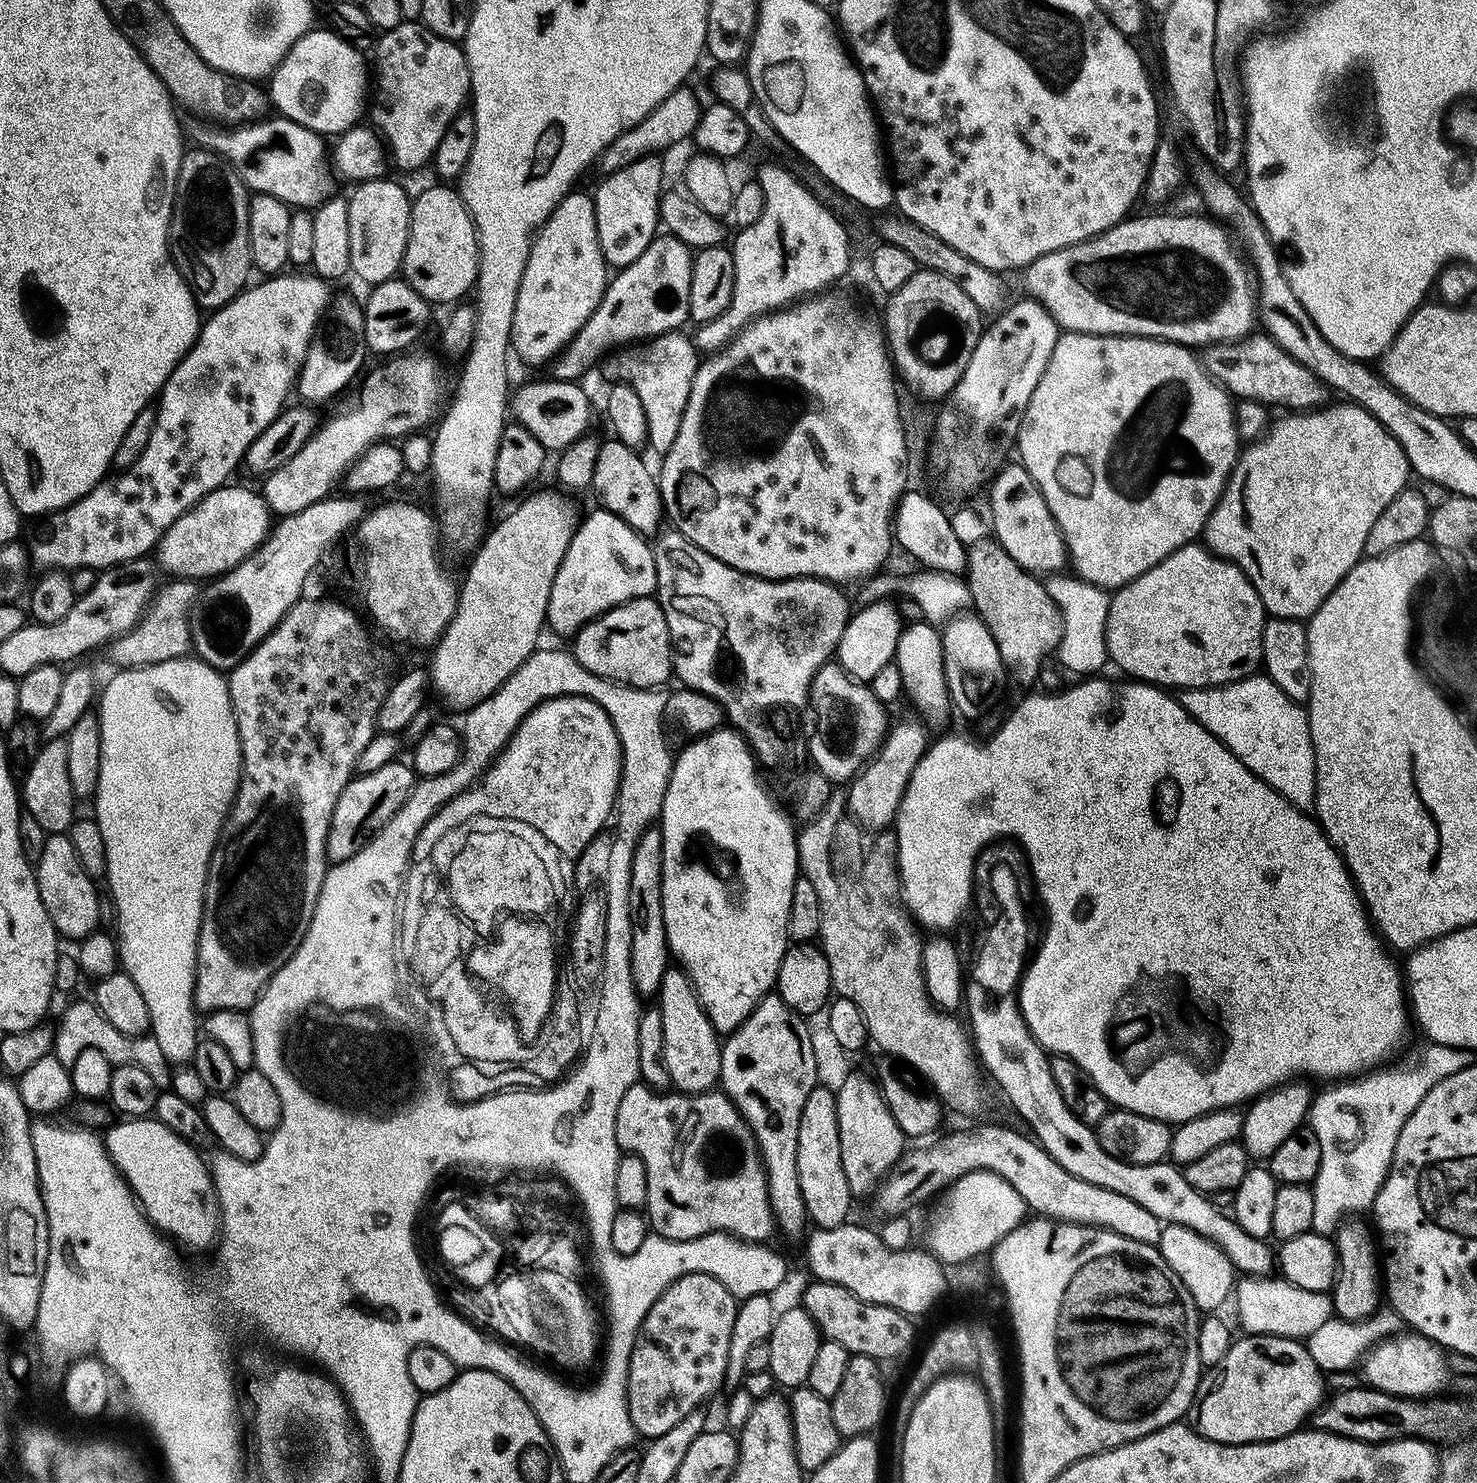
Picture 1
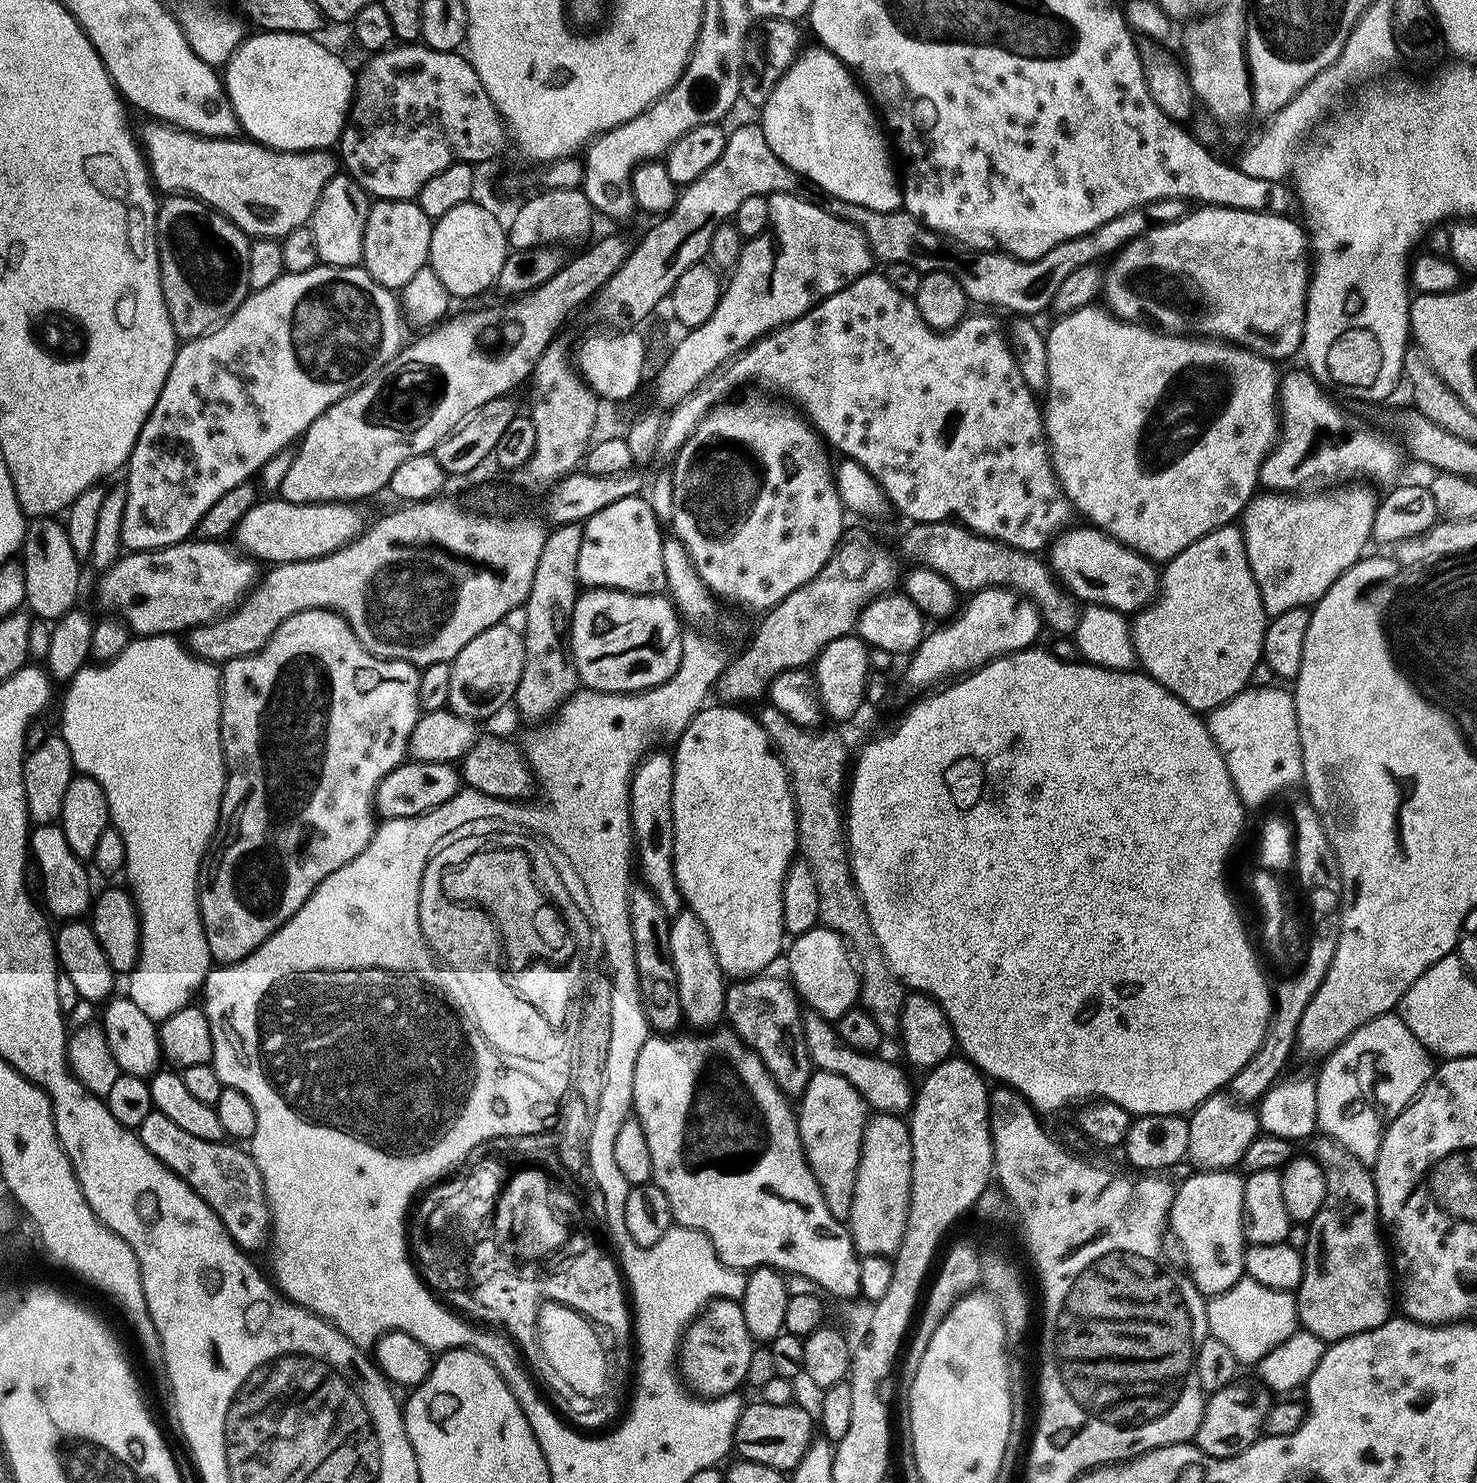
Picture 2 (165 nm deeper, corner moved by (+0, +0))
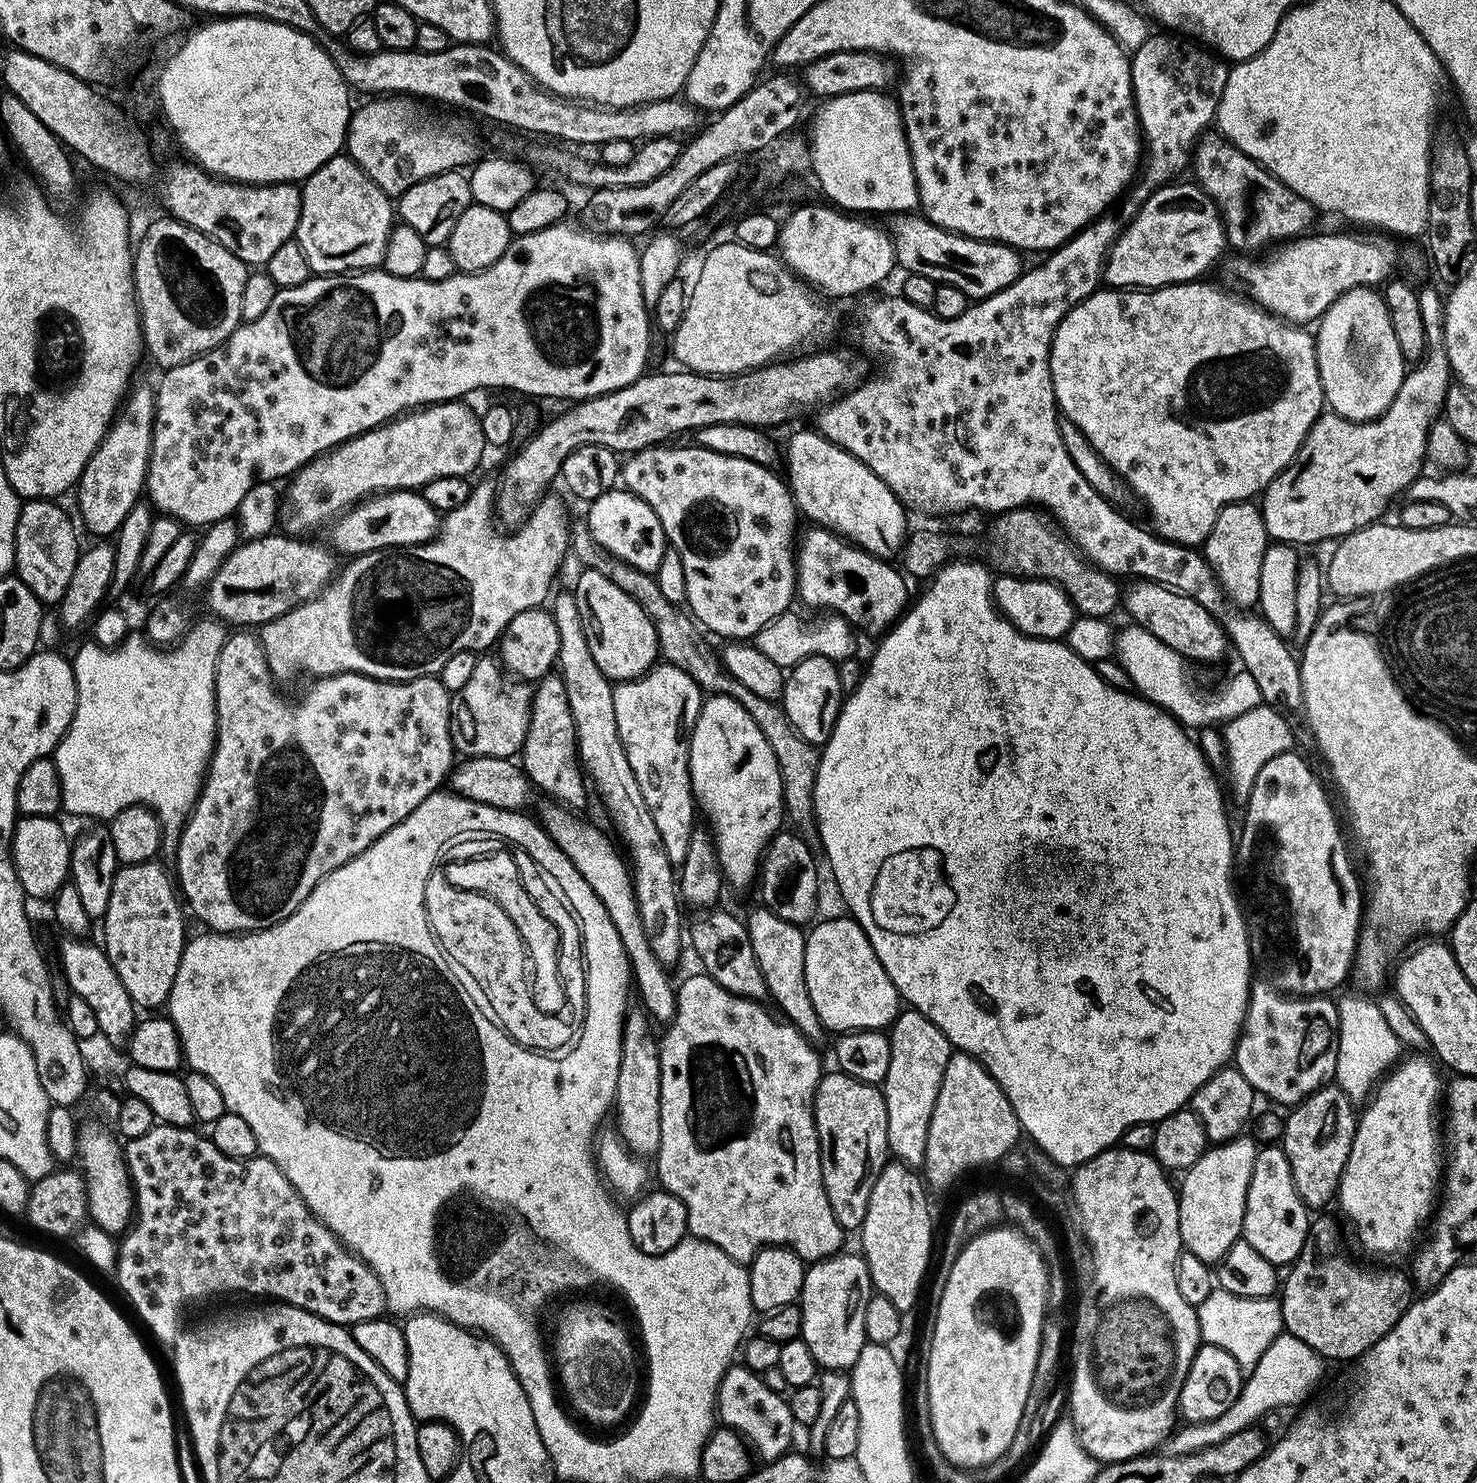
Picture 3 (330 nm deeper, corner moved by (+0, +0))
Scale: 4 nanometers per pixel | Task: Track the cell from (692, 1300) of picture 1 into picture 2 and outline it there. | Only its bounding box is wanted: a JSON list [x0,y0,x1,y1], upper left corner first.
[678,1300,757,1398]

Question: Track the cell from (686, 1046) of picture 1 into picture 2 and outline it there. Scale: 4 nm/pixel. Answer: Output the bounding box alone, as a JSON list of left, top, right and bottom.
[670,910,726,1030]

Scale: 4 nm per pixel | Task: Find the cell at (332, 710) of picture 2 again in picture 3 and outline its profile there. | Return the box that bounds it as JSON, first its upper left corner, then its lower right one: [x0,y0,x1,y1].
[174,630,454,932]

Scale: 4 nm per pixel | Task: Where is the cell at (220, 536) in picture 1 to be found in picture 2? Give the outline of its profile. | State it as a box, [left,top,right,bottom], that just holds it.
[234,498,366,565]

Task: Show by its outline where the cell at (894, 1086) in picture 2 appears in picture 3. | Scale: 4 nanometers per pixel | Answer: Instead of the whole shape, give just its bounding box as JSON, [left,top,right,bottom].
[746,906,822,1041]

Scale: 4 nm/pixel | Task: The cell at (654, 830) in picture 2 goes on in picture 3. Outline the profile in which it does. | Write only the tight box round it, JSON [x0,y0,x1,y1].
[612,662,702,866]

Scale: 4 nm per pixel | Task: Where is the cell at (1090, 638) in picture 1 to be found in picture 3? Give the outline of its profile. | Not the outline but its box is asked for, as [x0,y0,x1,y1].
[1115,627,1261,730]

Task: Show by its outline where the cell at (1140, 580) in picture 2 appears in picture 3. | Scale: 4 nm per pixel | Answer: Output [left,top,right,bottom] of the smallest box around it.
[1122,579,1230,664]

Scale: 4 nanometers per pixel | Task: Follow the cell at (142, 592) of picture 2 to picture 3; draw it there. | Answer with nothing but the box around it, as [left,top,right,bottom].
[206,534,337,626]

